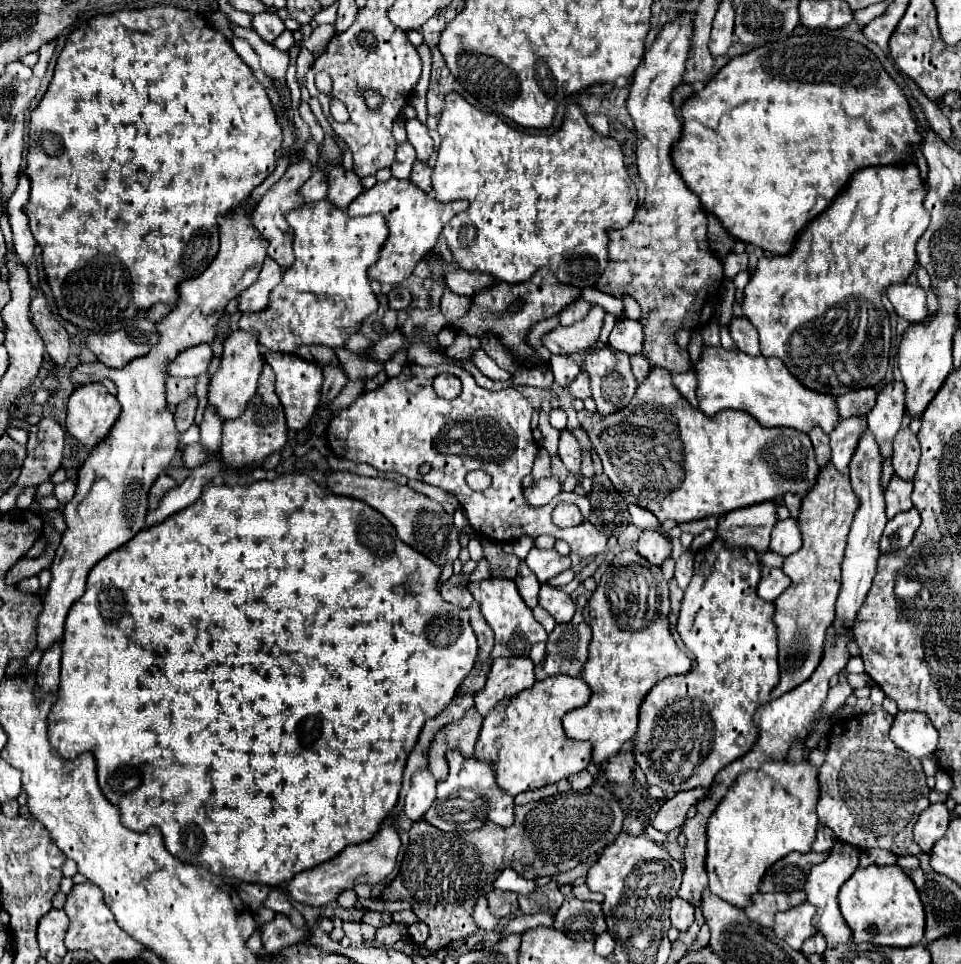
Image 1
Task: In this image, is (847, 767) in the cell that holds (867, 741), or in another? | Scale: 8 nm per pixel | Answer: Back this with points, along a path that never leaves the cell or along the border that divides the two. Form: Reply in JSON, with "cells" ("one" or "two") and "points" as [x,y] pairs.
{"cells":"one","points":[[858,755]]}

